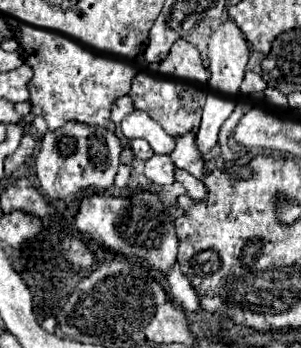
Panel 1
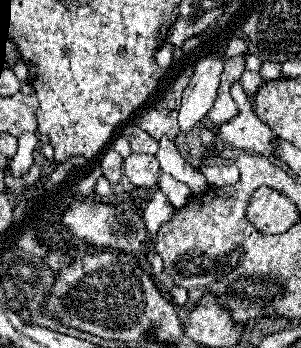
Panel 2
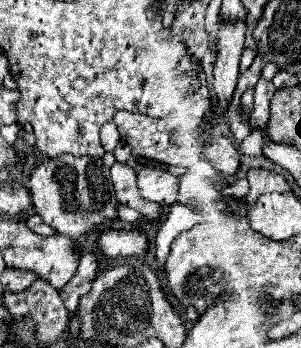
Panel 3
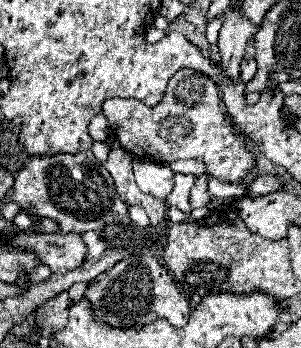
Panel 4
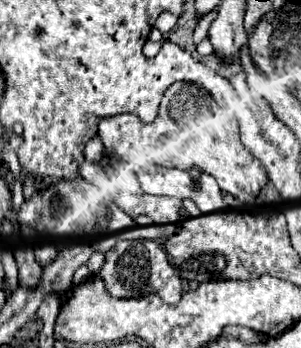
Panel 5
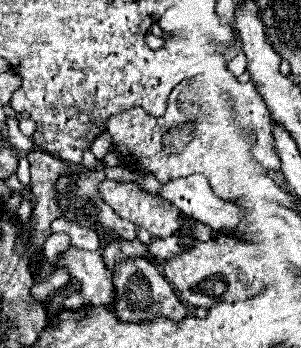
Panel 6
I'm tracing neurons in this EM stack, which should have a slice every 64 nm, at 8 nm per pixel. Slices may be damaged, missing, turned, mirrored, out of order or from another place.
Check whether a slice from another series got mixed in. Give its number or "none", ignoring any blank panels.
none

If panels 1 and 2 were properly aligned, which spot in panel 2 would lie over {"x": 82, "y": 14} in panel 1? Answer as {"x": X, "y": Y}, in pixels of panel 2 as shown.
{"x": 98, "y": 10}

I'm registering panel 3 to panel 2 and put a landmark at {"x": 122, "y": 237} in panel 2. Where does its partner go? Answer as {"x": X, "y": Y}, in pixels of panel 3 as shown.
{"x": 137, "y": 253}

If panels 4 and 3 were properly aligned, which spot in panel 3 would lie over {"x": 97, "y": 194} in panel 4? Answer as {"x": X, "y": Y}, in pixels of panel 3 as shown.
{"x": 96, "y": 202}

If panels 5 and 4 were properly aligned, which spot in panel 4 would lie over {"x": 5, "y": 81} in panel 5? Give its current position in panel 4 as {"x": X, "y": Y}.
{"x": 10, "y": 73}

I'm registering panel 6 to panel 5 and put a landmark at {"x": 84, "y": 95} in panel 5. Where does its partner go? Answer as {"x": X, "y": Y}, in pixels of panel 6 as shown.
{"x": 93, "y": 93}

